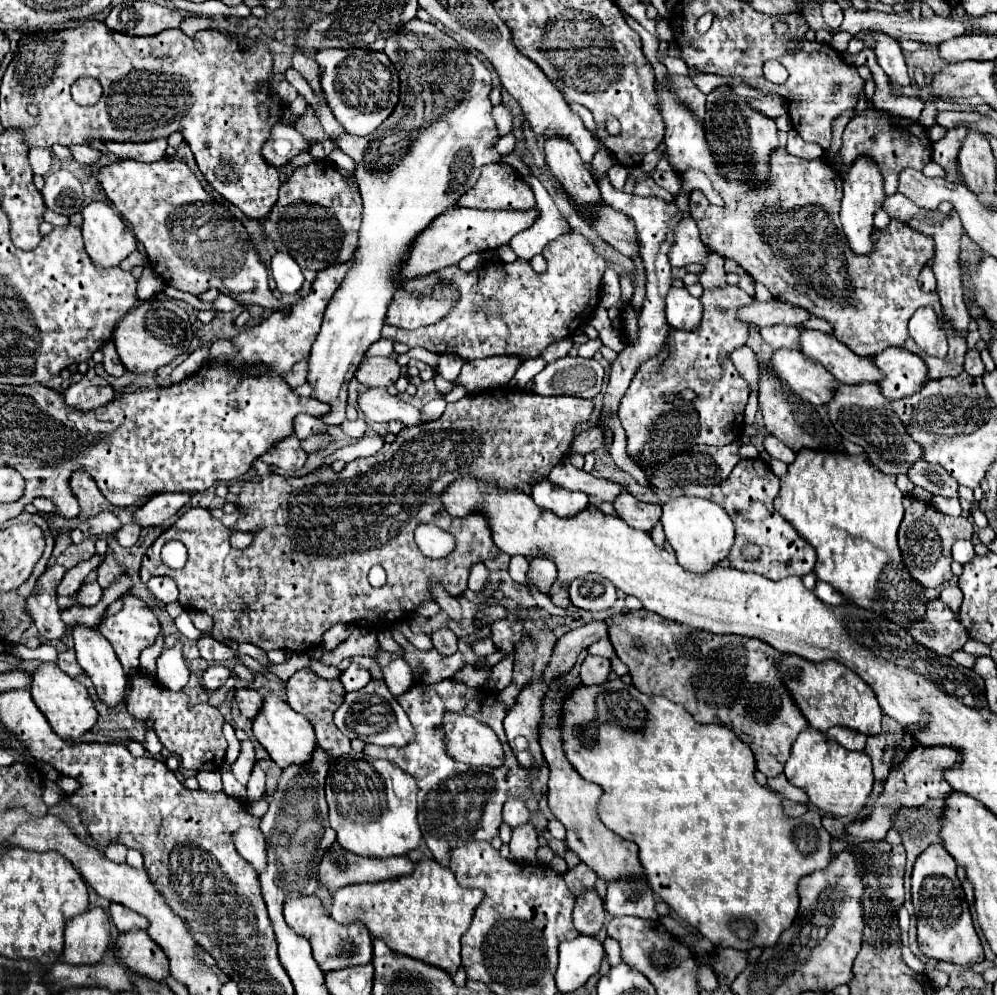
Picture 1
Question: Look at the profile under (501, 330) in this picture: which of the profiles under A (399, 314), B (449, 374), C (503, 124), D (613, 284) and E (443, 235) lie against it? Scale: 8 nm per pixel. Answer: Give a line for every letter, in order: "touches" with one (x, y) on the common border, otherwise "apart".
A: touches (438, 320)
B: touches (454, 355)
C: apart
D: touches (601, 285)
E: touches (449, 265)

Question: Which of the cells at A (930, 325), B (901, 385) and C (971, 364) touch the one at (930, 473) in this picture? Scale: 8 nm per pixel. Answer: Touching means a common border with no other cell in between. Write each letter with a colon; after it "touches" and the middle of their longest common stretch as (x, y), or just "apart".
A: apart
B: apart
C: apart

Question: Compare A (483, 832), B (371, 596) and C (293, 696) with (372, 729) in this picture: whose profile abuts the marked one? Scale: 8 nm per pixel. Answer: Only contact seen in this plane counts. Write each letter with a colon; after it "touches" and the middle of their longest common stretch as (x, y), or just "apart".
A: touches (408, 719)
B: apart
C: touches (334, 720)

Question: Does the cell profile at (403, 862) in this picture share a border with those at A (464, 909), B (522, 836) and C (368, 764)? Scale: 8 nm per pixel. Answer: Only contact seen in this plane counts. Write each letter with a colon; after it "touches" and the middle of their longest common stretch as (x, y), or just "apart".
A: touches (377, 881)
B: apart
C: touches (366, 856)

